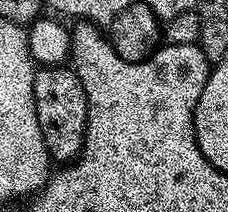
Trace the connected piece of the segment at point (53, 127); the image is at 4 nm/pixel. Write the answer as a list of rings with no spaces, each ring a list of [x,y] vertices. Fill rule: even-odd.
[[[67,65],[40,66],[33,81],[33,101],[48,155],[59,165],[78,159],[87,128],[87,94],[78,74]]]

